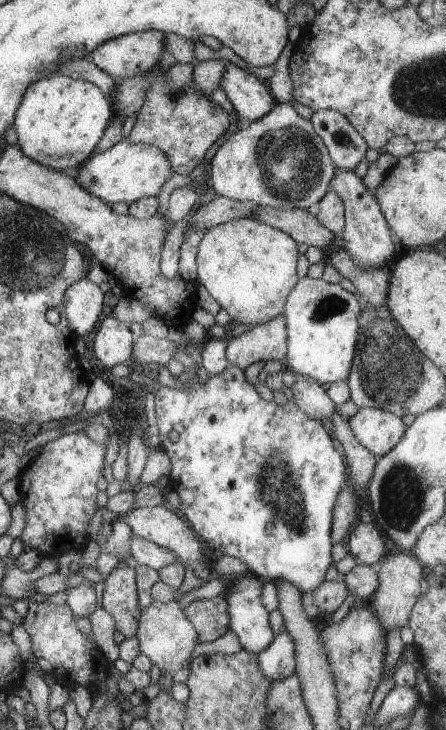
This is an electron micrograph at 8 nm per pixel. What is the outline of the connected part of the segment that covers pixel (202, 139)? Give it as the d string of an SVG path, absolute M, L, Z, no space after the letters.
M177 62L164 74L160 74L160 69L158 66L146 74L150 81L146 102L137 112L136 122L127 138L132 144L146 143L163 150L171 162L173 172L196 176L192 170L206 158L208 148L227 132L232 120L211 97L194 90L193 65Z

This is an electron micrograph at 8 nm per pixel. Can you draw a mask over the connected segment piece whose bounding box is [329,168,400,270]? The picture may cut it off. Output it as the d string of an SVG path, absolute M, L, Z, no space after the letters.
M336 169L329 182L330 190L338 194L345 206L345 227L340 235L344 240L344 250L355 260L355 263L365 269L386 267L390 269L389 260L400 247L394 234L391 232L388 221L384 218L382 209L375 197L356 175L354 169Z

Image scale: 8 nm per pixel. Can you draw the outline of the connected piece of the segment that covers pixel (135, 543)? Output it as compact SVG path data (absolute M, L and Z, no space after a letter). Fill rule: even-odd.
M133 535L130 539L131 556L141 565L159 571L162 567L180 561L174 551Z

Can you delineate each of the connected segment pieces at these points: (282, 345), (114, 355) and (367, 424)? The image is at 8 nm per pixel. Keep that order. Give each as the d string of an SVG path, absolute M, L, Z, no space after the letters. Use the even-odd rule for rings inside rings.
M284 315L235 336L225 350L227 361L243 371L254 362L278 360L284 362L287 353L287 330Z
M109 315L98 323L92 352L106 368L118 364L130 364L134 348L134 334L120 319Z
M370 407L359 408L349 425L358 442L381 457L400 442L407 428L401 417Z

